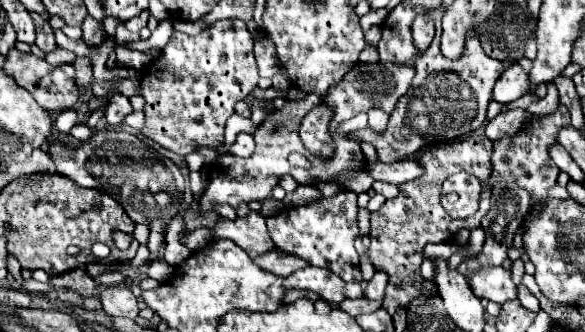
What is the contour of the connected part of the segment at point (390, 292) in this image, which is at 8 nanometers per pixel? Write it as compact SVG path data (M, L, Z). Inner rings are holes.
M419 280L419 284L413 284L413 282L403 282L397 286L389 284L383 306L393 316L395 308L409 304L409 300L413 300L413 296L417 296L417 292L437 292L437 290L435 290L435 284L425 282L425 280Z

